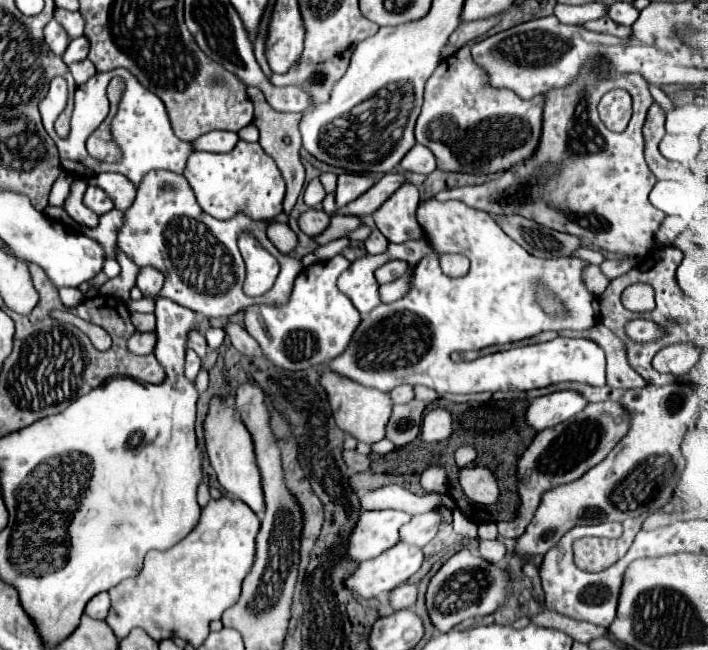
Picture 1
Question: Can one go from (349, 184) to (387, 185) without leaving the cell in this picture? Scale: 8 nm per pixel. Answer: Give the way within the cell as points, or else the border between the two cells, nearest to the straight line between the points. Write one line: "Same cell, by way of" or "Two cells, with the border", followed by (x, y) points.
Two cells, with the border (337, 207), (344, 207), (344, 205), (351, 203), (360, 195), (366, 193), (372, 185), (377, 183), (378, 178)

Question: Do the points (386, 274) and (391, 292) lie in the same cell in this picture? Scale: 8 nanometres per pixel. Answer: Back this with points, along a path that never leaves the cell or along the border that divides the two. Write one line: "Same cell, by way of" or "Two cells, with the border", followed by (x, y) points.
Two cells, with the border (379, 286), (388, 283), (393, 283), (394, 281), (401, 279), (412, 268)

